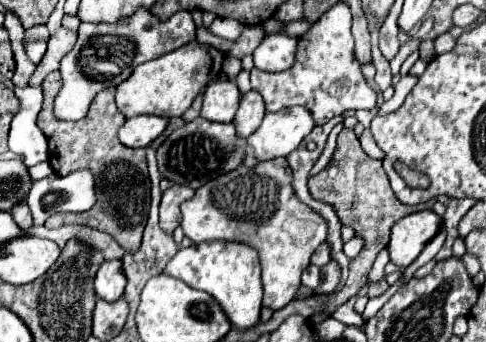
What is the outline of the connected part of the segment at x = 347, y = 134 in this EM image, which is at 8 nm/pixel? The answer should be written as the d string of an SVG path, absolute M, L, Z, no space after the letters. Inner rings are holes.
M343 128L341 130L341 134L337 138L337 148L335 148L335 154L333 154L331 162L319 174L309 178L309 190L311 190L311 194L315 198L325 200L331 206L335 206L335 210L339 214L339 220L345 226L355 228L357 236L365 238L365 242L367 242L367 246L361 250L361 254L349 266L349 280L347 280L347 284L337 294L331 294L327 298L319 298L319 302L317 302L321 308L325 308L327 316L333 316L333 312L341 304L345 304L351 296L355 296L367 284L367 274L369 274L369 270L373 266L373 260L375 260L377 252L381 248L385 248L385 244L389 242L393 224L397 220L401 220L403 216L407 216L407 214L433 208L435 200L429 200L429 202L423 202L423 204L417 204L417 206L399 204L399 200L395 200L395 194L391 192L391 186L389 186L383 162L375 160L375 158L369 158L363 152L363 148L359 144L359 138L355 136L355 132L351 128ZM331 168L339 170L337 178L329 178L329 170Z

